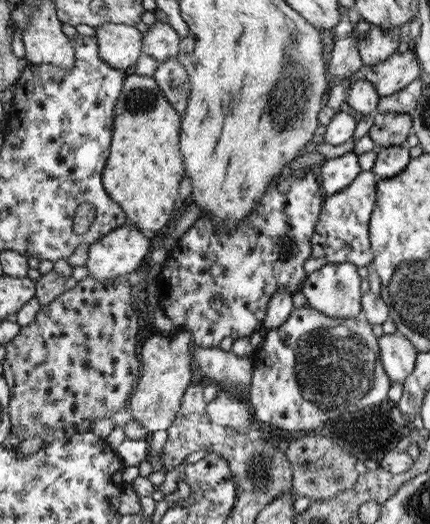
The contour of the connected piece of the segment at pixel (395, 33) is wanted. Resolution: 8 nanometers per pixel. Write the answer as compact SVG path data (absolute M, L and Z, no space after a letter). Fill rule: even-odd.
M372 25L365 38L360 39L357 45L363 65L382 63L396 52L404 29L404 27L382 29Z

